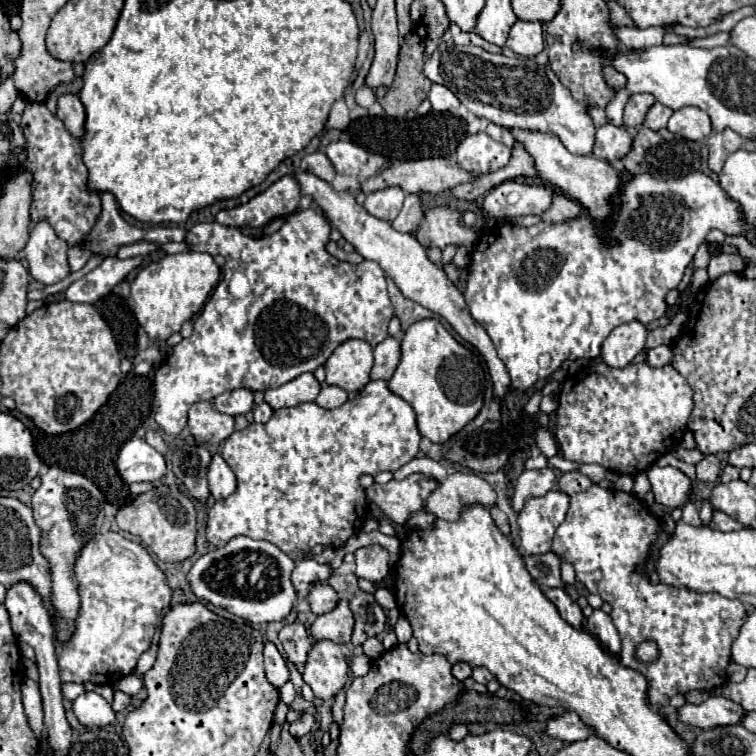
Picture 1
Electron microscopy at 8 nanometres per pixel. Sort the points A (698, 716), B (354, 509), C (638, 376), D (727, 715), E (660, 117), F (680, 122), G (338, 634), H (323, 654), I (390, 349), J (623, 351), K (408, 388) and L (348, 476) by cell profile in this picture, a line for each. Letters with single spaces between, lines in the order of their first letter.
A D
B L
C
E
F
G
H
I
J
K

